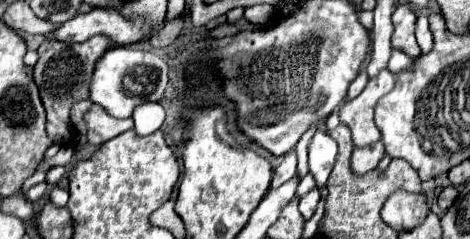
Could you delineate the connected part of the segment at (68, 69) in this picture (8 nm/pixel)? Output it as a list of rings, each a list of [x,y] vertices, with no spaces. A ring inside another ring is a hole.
[[[95,35],[89,41],[75,43],[75,45],[45,39],[41,43],[41,47],[37,49],[39,61],[33,67],[33,81],[39,87],[39,95],[41,95],[45,111],[47,111],[47,135],[53,143],[67,145],[75,139],[75,127],[71,121],[71,107],[73,107],[73,103],[89,97],[89,81],[91,81],[95,63],[99,57],[103,57],[103,53],[109,49],[109,45],[111,45],[111,39],[107,35]],[[65,49],[69,49],[69,51],[65,51]],[[89,67],[91,67],[91,71],[87,73]],[[83,75],[87,77],[87,81],[81,81],[81,83],[73,81],[73,79],[81,79]]]

